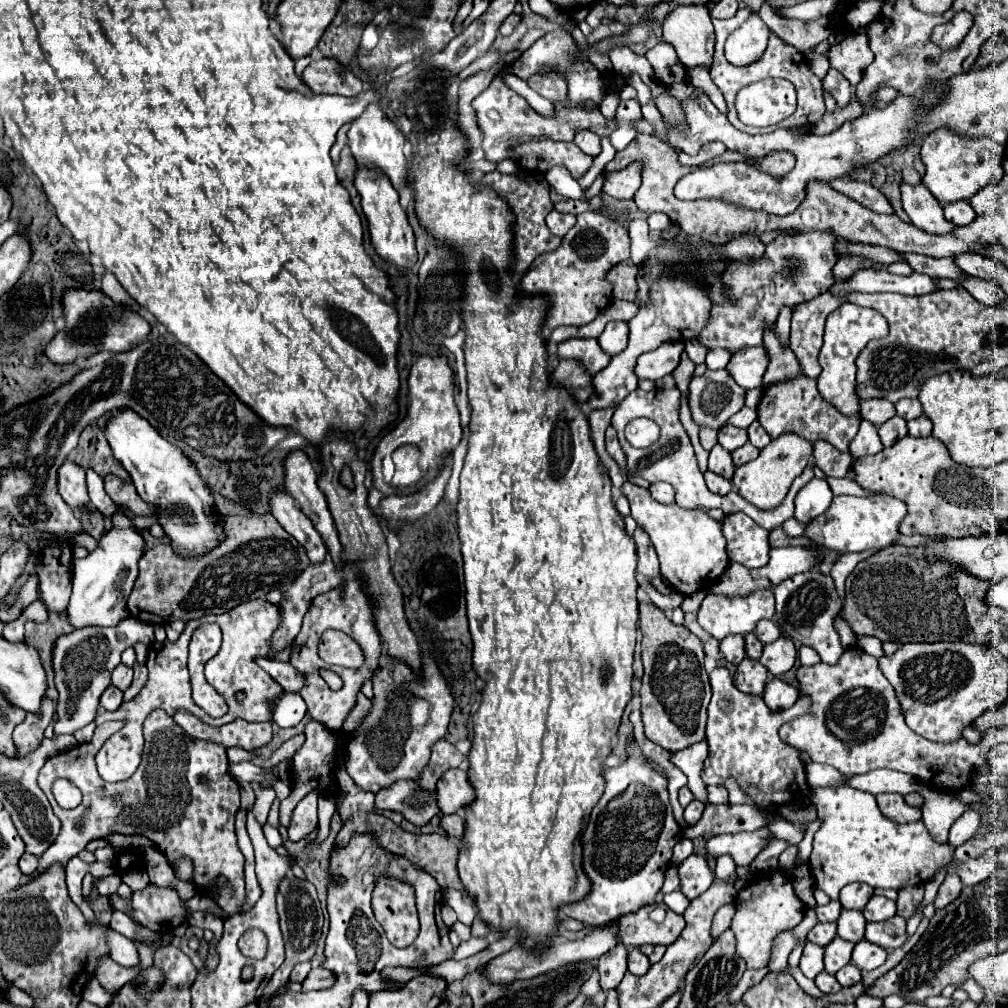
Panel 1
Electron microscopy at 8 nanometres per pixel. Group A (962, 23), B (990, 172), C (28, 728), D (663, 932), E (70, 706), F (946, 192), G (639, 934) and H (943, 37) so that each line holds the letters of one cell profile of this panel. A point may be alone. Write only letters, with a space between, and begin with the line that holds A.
A H
B F
C
D G
E

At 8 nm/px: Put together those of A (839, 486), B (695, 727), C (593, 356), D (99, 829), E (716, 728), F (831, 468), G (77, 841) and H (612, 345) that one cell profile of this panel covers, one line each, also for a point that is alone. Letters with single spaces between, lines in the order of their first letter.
A
B
C
D G
E
F
H

